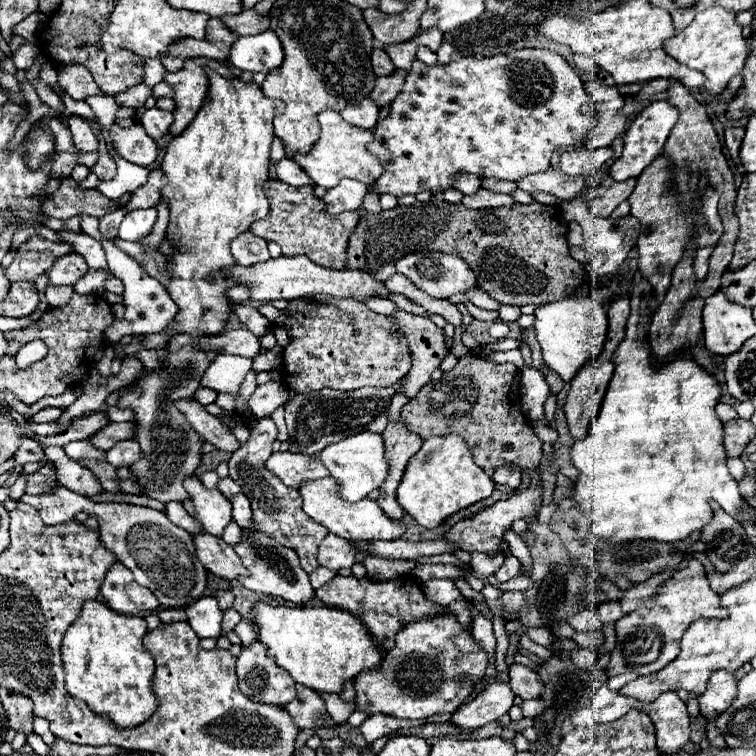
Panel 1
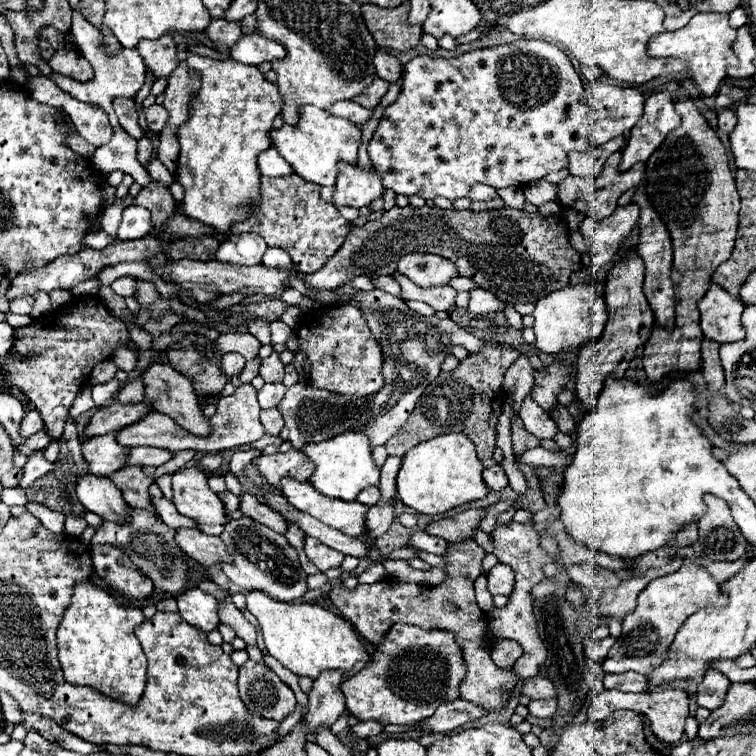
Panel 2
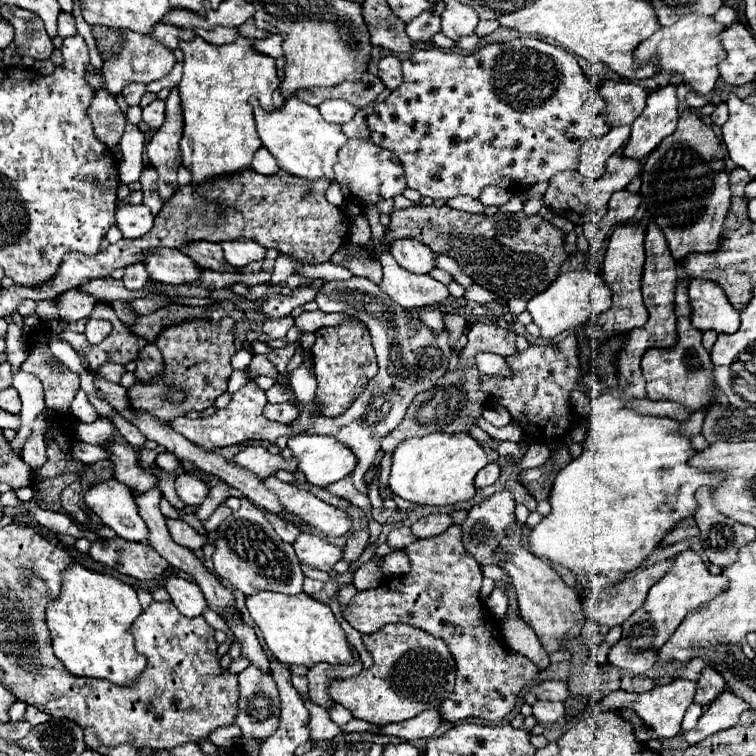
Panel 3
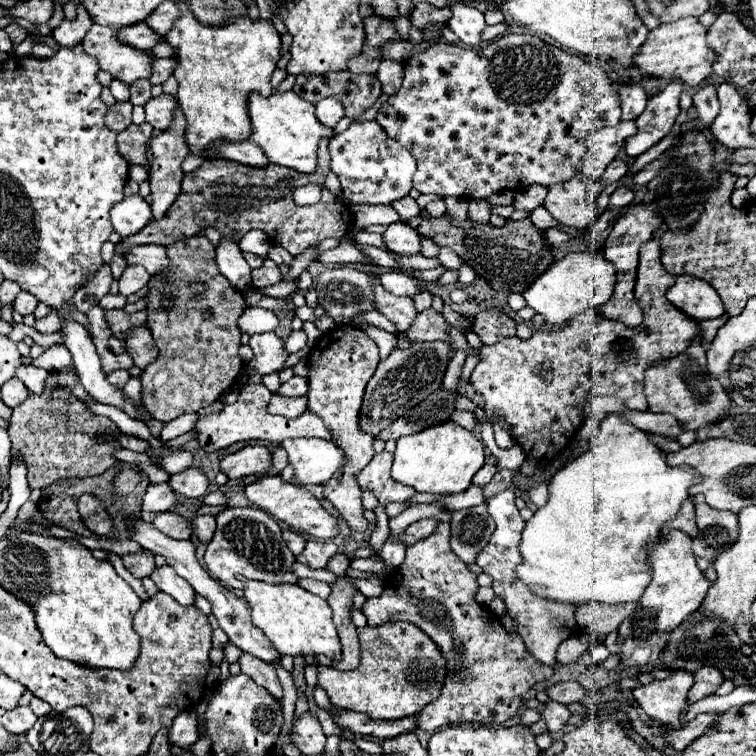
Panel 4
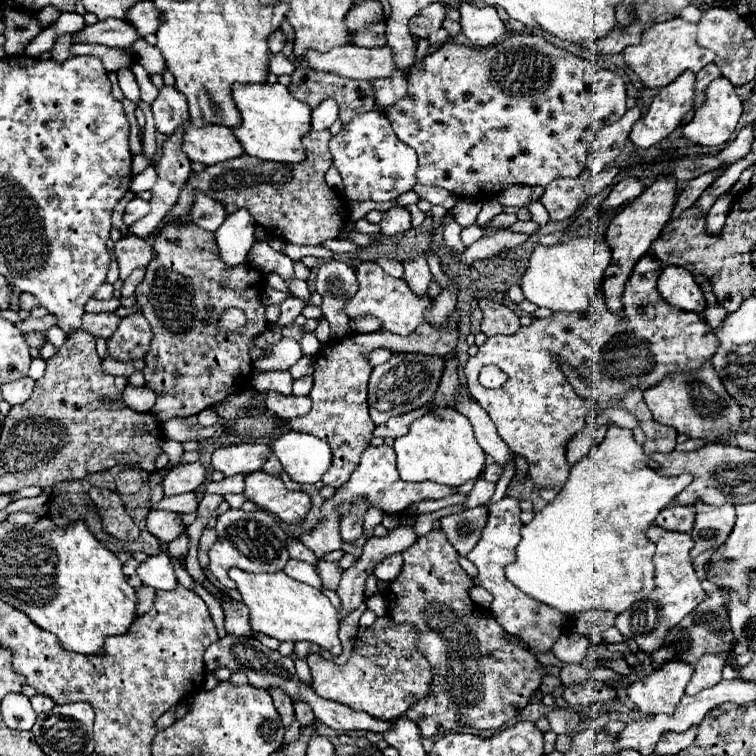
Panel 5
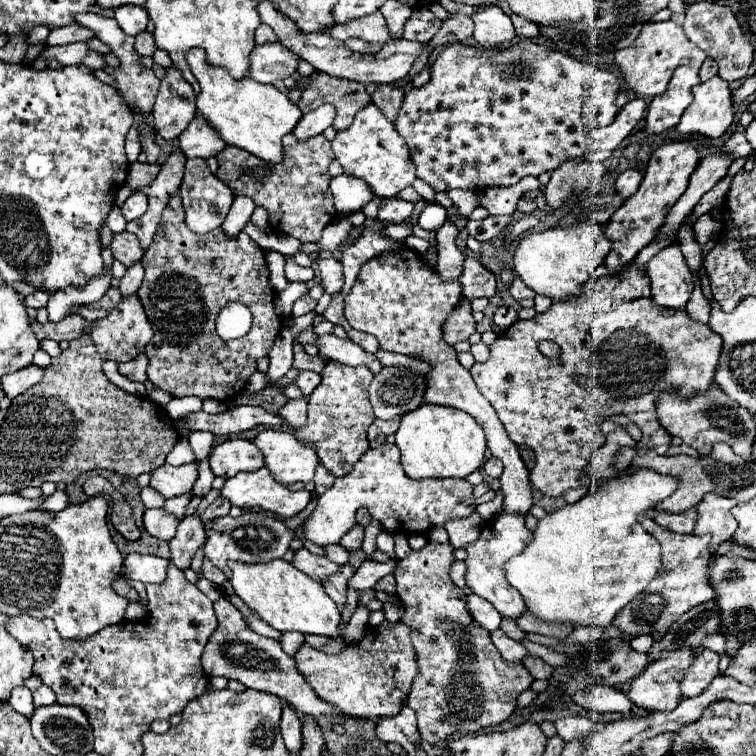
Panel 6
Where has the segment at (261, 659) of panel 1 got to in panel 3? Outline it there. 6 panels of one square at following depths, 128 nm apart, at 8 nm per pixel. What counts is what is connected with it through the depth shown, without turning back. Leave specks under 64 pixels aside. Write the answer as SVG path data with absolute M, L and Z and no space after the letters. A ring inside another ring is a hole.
M248 666L238 674L238 684L240 684L240 700L238 700L238 714L234 722L242 730L244 740L256 740L264 742L272 732L278 728L278 718L280 718L280 698L276 690L274 678L268 674L262 674L256 666Z

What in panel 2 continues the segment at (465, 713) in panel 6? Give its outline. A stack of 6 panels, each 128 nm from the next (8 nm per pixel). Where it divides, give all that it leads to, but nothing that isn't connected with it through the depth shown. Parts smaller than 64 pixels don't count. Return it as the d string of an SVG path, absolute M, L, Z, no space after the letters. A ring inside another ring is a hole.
M458 540L456 544L448 542L448 552L442 556L446 562L446 580L438 586L380 580L374 584L358 584L354 590L344 590L338 584L330 590L330 598L342 616L370 644L378 644L384 632L388 632L396 622L414 624L424 630L452 632L466 664L466 676L460 684L460 698L482 706L486 712L496 712L508 704L520 676L514 672L514 668L500 668L490 658L490 648L486 644L486 614L478 608L474 594L474 580L480 576L480 564L484 556L486 552L474 540Z

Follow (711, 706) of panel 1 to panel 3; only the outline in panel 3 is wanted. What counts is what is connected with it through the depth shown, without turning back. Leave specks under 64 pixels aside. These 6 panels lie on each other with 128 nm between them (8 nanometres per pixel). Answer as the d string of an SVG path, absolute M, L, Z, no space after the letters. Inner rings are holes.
M704 668L702 676L698 680L698 688L696 688L696 696L694 702L700 706L708 706L710 702L714 702L722 692L726 690L726 682L724 678L712 670L712 668Z

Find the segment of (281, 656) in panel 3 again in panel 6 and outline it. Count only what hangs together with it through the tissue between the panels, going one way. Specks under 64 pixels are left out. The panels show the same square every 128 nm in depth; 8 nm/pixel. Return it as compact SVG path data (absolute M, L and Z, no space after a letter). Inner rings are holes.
M284 558L270 560L268 564L240 564L232 560L228 566L232 570L230 582L234 592L272 628L280 632L298 630L302 634L320 634L330 638L338 636L340 612L334 600L324 592L320 582L294 568L292 562L286 562Z

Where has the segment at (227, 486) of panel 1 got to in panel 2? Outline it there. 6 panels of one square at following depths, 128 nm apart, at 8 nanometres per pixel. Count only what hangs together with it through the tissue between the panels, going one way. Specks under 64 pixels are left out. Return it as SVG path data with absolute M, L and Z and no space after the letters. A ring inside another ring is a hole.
M222 492L222 494L218 494L220 496L220 500L224 502L224 510L226 510L226 516L232 516L236 510L238 510L238 506L240 506L240 500L232 494L232 492Z

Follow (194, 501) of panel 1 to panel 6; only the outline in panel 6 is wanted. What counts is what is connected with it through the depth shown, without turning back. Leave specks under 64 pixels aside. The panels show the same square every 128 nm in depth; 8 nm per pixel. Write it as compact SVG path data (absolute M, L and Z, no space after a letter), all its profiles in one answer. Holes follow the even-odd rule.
M194 462L184 466L162 464L160 468L154 468L154 472L150 474L150 488L160 492L164 498L174 498L184 492L190 492L196 478L198 466Z

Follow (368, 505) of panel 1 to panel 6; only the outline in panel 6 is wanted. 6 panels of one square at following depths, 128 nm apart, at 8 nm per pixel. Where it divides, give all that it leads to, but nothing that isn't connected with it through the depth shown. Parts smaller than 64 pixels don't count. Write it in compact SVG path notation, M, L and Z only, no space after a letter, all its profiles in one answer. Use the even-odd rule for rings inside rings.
M260 468L256 472L238 472L236 476L232 476L232 478L228 478L224 482L220 494L224 498L228 498L232 502L232 506L240 506L244 510L262 508L262 510L270 510L270 512L274 512L274 514L278 514L282 518L292 518L292 516L300 514L308 506L308 502L312 498L312 494L308 490L288 490L286 486L274 482L268 468Z

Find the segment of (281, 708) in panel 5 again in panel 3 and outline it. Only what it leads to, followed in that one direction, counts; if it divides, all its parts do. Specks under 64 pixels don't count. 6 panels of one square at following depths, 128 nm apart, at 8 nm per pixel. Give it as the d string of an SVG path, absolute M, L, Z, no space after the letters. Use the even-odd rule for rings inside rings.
M228 622L228 626L232 628L232 632L236 634L240 646L242 646L242 656L246 656L252 664L256 664L264 674L270 674L270 662L254 634L254 630L250 626L246 626L244 622Z

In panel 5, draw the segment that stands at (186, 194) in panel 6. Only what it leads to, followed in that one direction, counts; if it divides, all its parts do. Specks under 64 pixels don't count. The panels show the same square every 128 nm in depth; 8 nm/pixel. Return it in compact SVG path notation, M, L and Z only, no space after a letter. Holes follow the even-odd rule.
M194 192L194 202L190 208L190 220L210 232L216 232L216 228L224 222L226 212L224 206L218 200L212 200L212 196L204 192Z

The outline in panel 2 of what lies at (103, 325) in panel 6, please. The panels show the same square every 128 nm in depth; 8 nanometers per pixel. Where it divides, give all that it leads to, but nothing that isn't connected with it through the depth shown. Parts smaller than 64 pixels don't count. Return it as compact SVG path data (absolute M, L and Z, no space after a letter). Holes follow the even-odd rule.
M152 362L144 372L142 372L142 380L144 380L144 392L146 392L146 400L150 402L150 406L156 412L164 412L168 416L172 416L182 428L186 428L188 432L196 434L196 436L206 436L210 432L210 424L208 418L204 418L202 408L200 408L200 400L194 394L192 382L182 376L180 372L176 372L174 368L170 368L168 364L162 362Z

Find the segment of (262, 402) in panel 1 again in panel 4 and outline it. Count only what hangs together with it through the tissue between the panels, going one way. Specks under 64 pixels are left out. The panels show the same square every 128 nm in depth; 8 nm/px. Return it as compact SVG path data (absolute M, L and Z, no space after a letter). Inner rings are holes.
M302 376L290 378L278 390L278 394L282 394L282 396L306 396L306 392L308 392L308 380Z

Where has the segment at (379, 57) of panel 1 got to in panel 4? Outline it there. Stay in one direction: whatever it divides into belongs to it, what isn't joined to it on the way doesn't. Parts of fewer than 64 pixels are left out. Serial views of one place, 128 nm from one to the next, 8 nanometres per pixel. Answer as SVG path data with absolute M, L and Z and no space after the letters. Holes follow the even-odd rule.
M382 60L378 72L376 72L380 84L382 84L382 94L392 96L400 90L402 80L404 80L404 66L390 62L390 60Z

